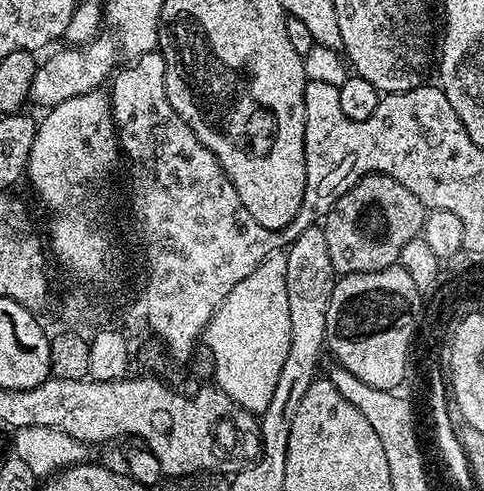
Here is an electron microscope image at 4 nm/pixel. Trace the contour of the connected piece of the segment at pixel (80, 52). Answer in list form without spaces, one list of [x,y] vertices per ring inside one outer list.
[[[98,37],[81,46],[65,45],[62,51],[55,52],[50,59],[42,58],[37,64],[35,81],[31,81],[30,100],[34,104],[37,102],[41,109],[48,109],[63,101],[69,101],[71,97],[98,90],[102,86],[101,82],[105,78],[106,82],[118,66],[118,44],[112,38],[109,39]]]

